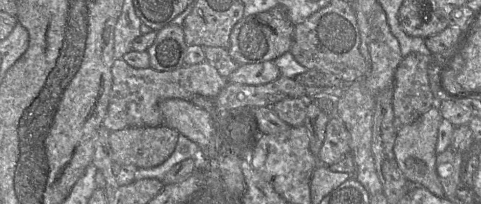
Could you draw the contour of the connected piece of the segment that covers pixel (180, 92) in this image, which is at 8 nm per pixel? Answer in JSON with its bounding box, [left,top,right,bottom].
[102,58,228,132]

